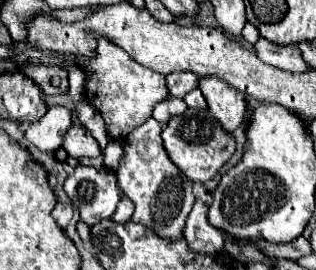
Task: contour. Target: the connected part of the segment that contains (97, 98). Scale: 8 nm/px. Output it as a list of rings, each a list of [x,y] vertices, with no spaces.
[[[97,39],[95,55],[89,59],[79,59],[73,55],[59,57],[65,63],[63,69],[69,71],[69,67],[81,67],[85,71],[85,95],[89,97],[89,103],[103,115],[111,139],[125,139],[135,127],[151,117],[155,103],[169,97],[165,75],[145,69],[133,61],[127,51],[121,51],[121,47],[109,43],[109,39]]]

